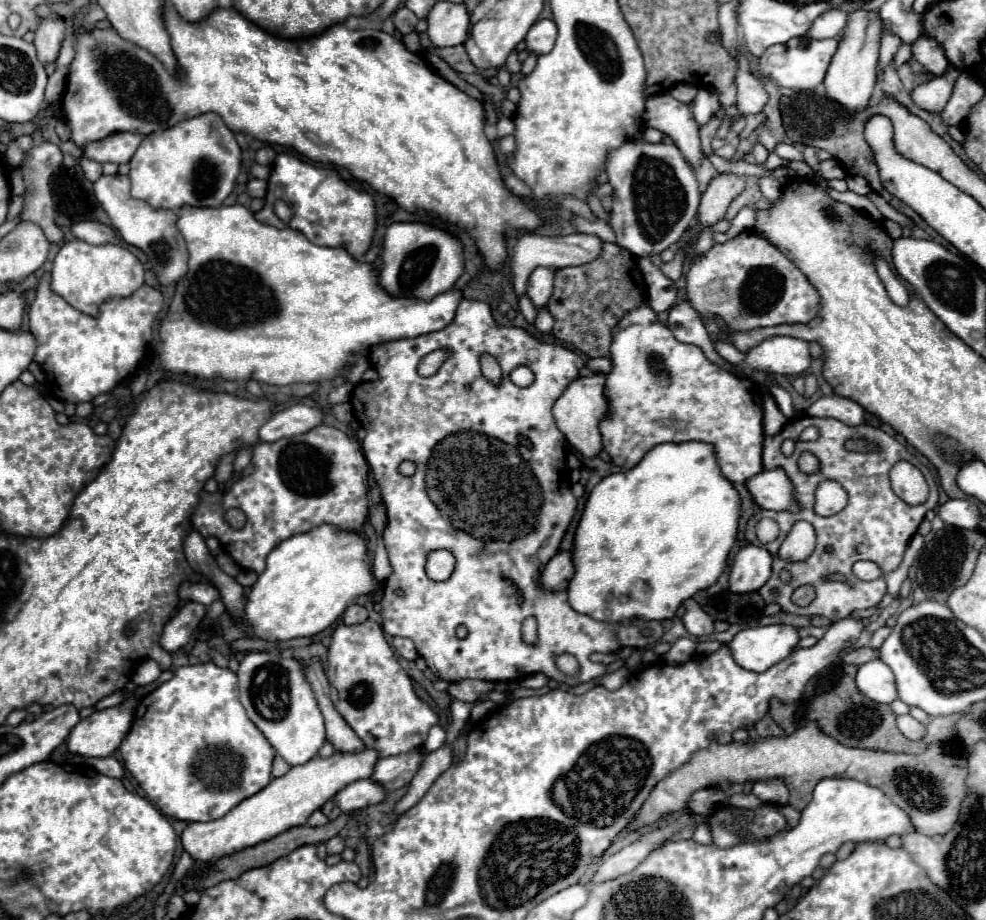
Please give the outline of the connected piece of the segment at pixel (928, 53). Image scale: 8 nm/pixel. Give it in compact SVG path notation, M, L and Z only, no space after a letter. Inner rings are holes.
M919 37L913 45L913 55L915 59L929 71L929 73L943 73L947 69L947 59L945 59L945 53L943 49L929 37Z

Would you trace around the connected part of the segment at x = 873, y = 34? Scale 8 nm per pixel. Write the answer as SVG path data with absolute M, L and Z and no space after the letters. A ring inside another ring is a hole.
M853 11L849 15L843 35L839 39L837 51L831 57L827 75L823 79L825 93L829 99L837 101L849 113L861 111L869 105L875 81L877 81L877 63L879 63L879 45L883 35L883 23L877 11Z

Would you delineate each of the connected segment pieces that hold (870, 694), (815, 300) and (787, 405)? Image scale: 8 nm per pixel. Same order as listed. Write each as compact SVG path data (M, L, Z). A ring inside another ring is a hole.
M873 659L859 667L855 677L857 689L875 703L893 703L897 699L893 671L881 663L881 659Z
M739 233L735 239L715 245L707 255L697 257L687 273L687 299L699 315L719 315L731 331L751 331L781 323L809 323L819 313L819 293L815 287L775 245L757 233Z
M771 387L771 395L773 395L773 399L777 401L777 407L781 409L781 413L785 415L785 417L793 417L797 411L791 407L791 395L785 391L785 389L781 389L781 387Z

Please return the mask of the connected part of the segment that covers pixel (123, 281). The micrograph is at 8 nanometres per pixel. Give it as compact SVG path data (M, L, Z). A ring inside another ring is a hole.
M69 241L65 243L55 261L53 261L53 291L59 293L69 305L75 309L87 313L87 315L97 315L99 305L105 303L107 299L113 297L129 297L133 291L137 291L143 285L145 269L141 261L123 245L89 245L85 241Z

